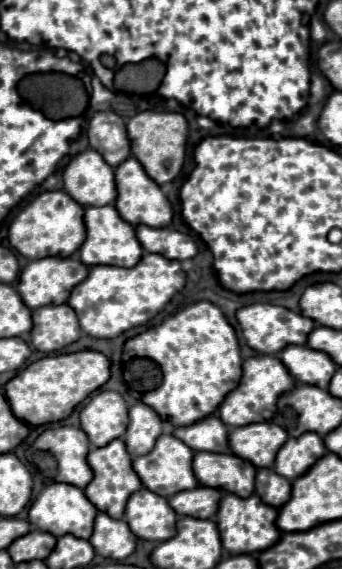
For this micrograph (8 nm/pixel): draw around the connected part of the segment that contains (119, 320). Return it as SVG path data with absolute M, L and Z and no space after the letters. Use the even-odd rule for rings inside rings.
M144 253L140 263L130 269L114 265L90 267L90 275L72 291L68 305L76 311L84 333L96 339L114 339L132 327L146 325L184 285L186 273L182 271L180 261Z

